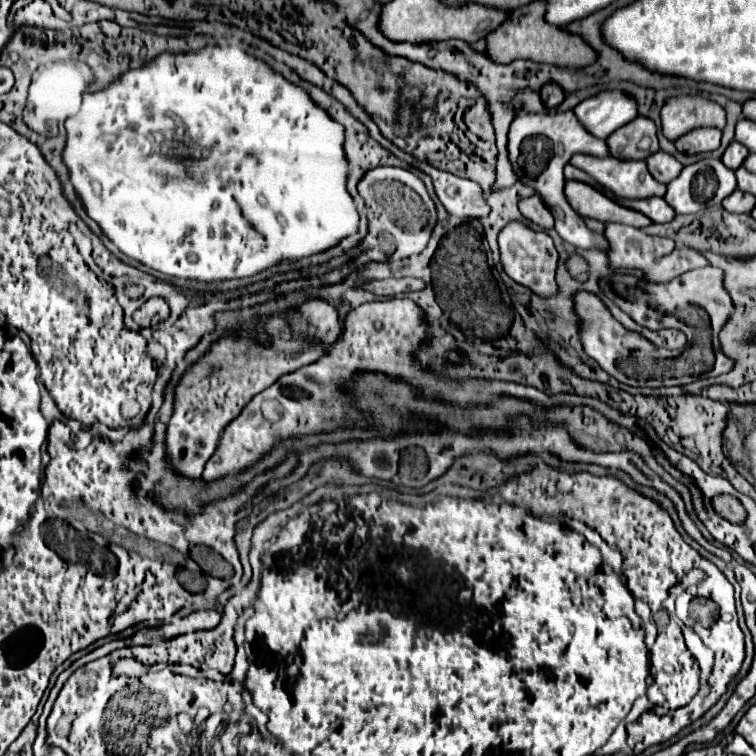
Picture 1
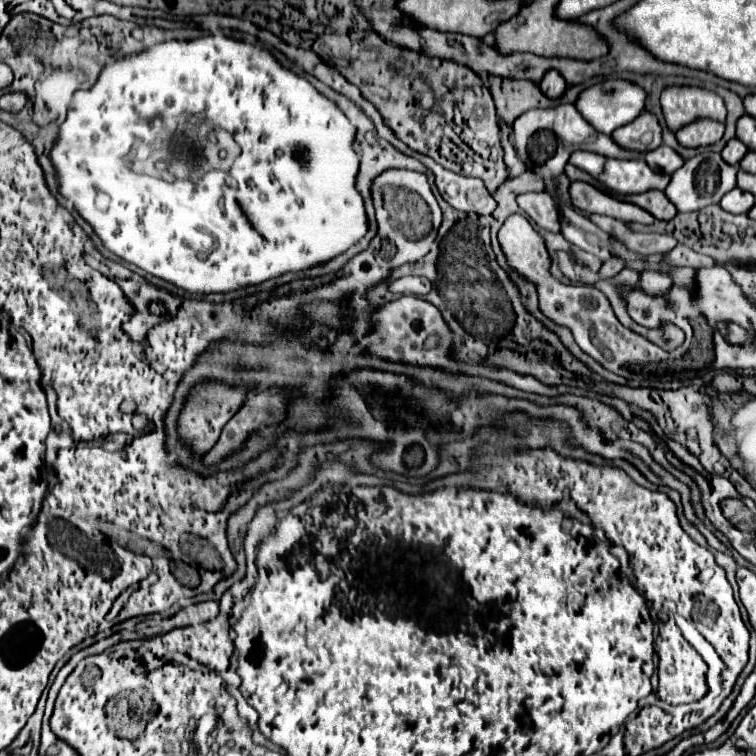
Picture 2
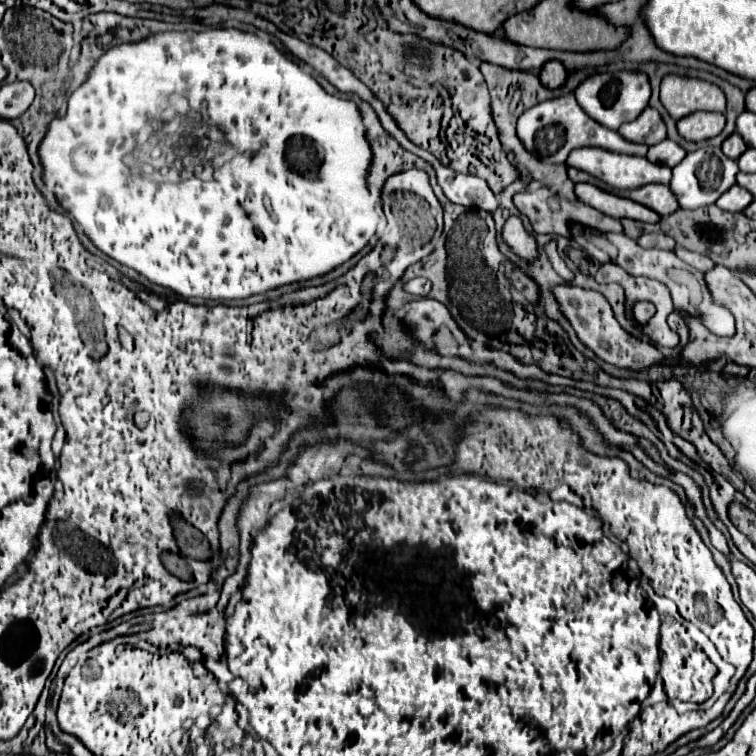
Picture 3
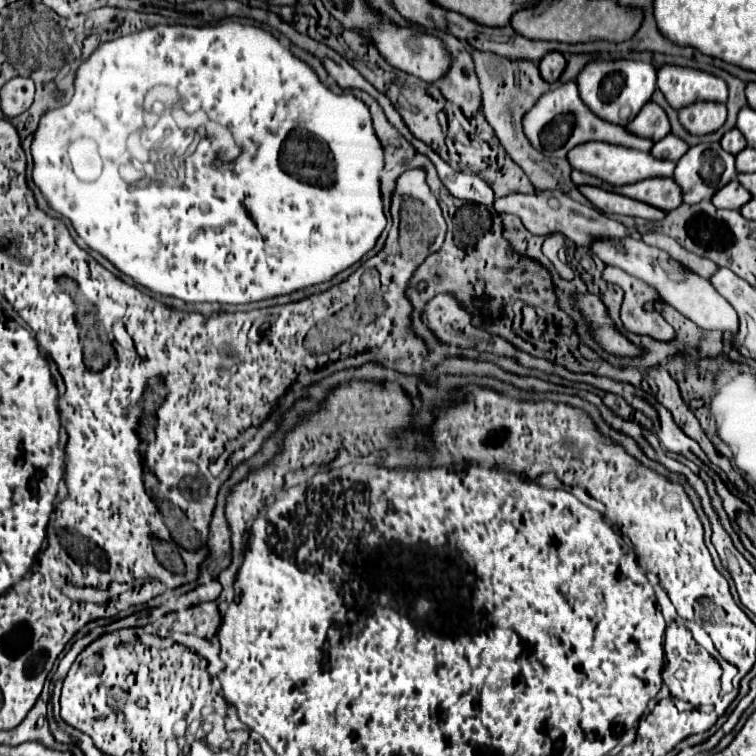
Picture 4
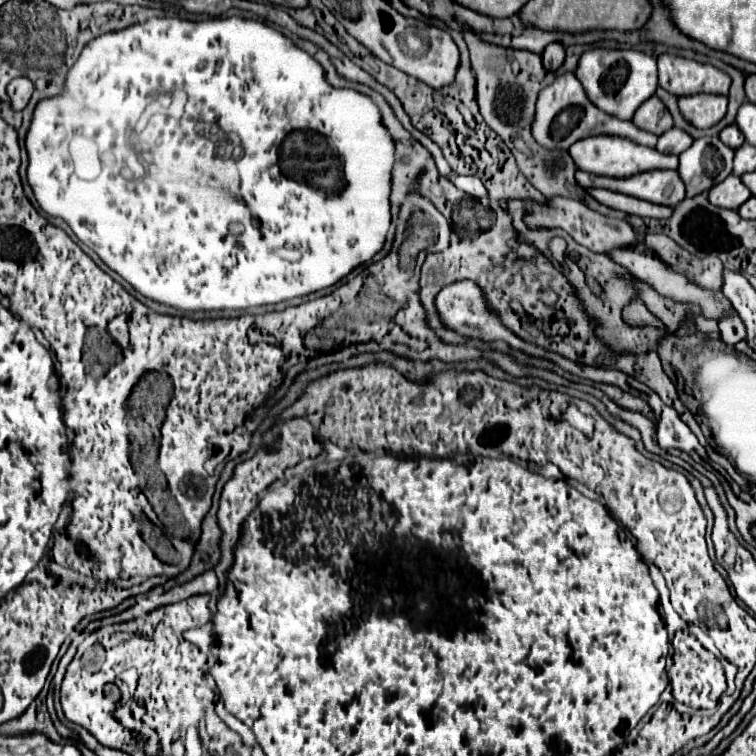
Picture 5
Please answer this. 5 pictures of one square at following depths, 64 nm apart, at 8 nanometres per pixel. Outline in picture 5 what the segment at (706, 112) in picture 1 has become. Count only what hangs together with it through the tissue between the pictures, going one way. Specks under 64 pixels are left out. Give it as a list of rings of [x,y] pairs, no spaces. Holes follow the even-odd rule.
[[[662,54],[658,58],[658,84],[674,96],[722,94],[728,96],[730,78],[722,70],[702,66],[694,60]]]

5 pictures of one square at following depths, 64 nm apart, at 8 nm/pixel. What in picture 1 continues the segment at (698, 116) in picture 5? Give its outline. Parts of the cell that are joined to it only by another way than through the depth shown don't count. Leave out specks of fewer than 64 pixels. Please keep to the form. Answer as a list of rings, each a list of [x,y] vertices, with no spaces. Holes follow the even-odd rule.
[[[698,128],[696,132],[690,132],[688,136],[682,136],[676,140],[678,152],[684,154],[702,154],[702,152],[712,152],[720,146],[722,132],[718,128]]]

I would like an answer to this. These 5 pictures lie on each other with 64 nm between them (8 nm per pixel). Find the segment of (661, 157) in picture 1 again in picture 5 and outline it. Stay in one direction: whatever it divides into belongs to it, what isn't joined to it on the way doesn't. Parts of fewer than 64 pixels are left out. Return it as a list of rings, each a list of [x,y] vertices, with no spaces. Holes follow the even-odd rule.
[[[670,128],[668,132],[664,132],[664,136],[658,138],[658,144],[656,144],[656,150],[658,152],[664,152],[664,154],[682,154],[688,146],[692,144],[692,138],[678,130],[678,128]]]

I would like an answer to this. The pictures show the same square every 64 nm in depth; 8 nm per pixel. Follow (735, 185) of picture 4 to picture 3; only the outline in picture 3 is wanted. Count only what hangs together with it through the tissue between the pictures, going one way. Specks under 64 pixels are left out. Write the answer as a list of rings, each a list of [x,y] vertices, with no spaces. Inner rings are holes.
[[[736,184],[728,192],[724,192],[724,196],[720,196],[720,200],[716,202],[716,206],[722,208],[722,210],[728,210],[728,212],[742,212],[752,200],[754,200],[754,196],[748,190],[740,188]]]

